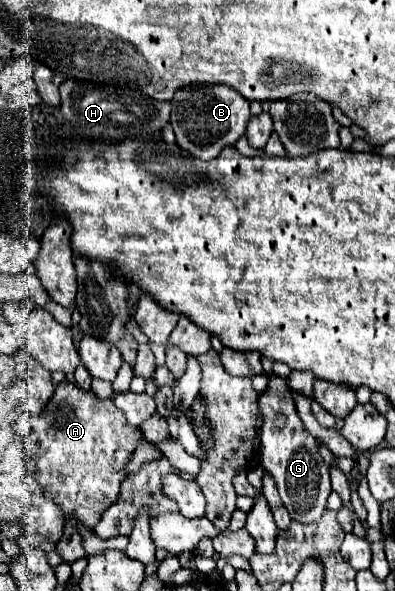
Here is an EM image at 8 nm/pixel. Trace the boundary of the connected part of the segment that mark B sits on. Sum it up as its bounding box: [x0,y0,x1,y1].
[170,84,252,160]

